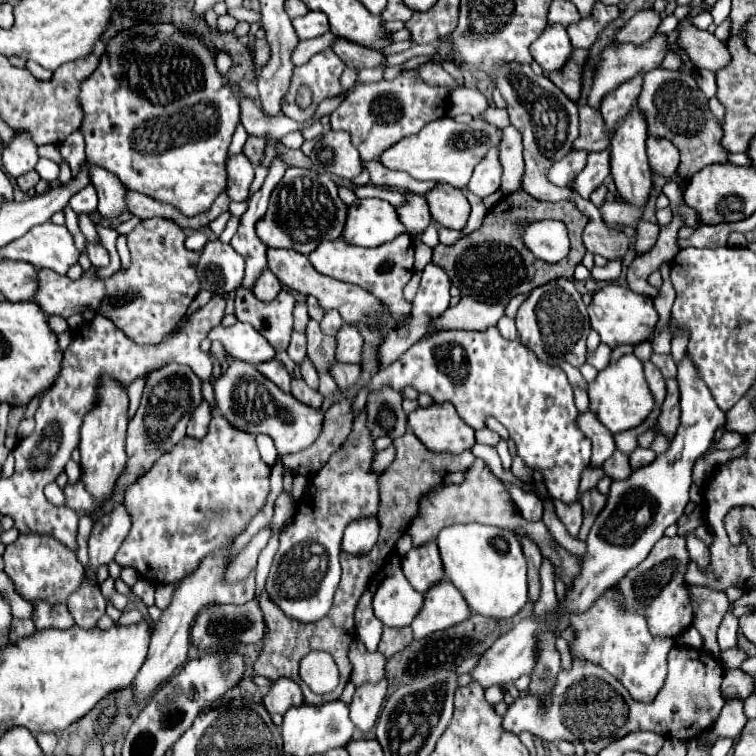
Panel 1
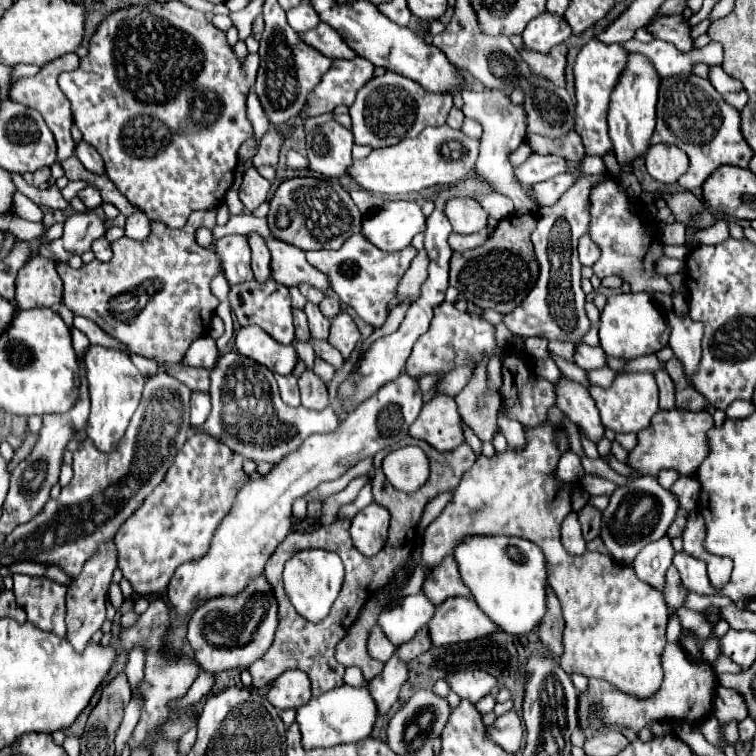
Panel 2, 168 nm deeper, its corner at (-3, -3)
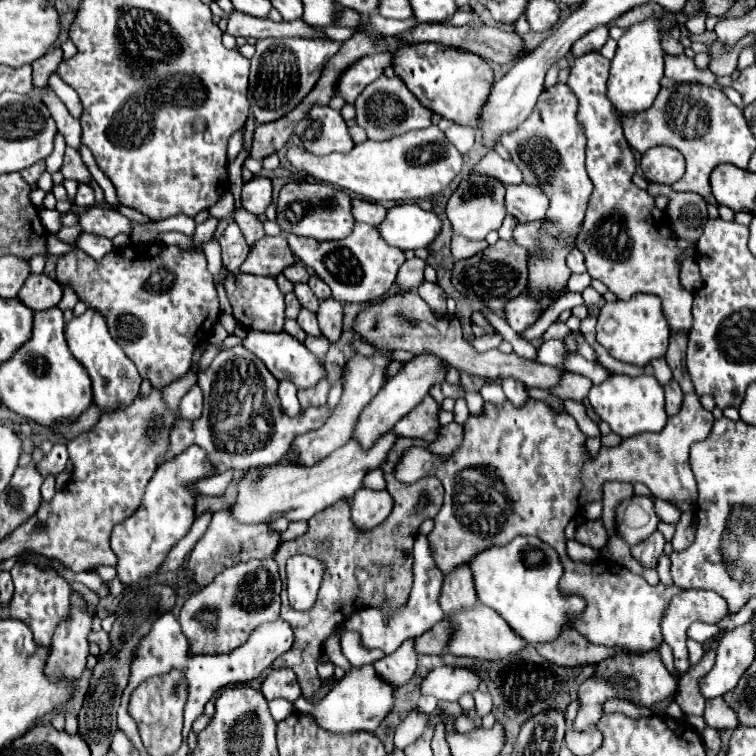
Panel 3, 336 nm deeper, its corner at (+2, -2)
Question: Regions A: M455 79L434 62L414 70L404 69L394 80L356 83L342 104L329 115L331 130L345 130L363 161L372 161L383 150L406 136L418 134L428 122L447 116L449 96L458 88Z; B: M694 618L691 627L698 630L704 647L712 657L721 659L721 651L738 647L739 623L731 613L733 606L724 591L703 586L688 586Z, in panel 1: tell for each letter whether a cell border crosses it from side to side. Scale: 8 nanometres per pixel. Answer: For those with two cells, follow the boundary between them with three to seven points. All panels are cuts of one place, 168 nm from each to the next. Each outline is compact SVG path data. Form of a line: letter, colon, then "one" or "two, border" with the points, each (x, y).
A: two, border (416, 69), (416, 72), (428, 82), (434, 85), (447, 86), (451, 90)
B: two, border (730, 610), (725, 613), (716, 630), (716, 641), (721, 650)

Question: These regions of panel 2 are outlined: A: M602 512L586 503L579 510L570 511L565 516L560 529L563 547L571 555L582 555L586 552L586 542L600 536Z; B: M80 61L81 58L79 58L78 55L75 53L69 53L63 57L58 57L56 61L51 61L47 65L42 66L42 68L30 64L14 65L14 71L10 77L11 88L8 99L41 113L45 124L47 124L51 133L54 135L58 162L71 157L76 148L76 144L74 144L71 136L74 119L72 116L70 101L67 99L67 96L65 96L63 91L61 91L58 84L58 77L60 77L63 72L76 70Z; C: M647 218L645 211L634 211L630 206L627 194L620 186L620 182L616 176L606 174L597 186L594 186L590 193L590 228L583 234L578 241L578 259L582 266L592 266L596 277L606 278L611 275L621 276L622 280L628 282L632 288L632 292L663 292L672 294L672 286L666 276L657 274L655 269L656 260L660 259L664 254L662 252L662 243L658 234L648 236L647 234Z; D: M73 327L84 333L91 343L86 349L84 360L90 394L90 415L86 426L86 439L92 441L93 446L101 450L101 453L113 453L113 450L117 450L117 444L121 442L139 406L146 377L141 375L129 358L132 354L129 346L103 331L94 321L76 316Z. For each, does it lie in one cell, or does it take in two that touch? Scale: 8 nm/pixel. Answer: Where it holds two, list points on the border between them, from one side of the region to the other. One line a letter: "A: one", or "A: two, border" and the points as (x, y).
A: two, border (578, 512), (577, 520), (581, 527), (581, 536), (585, 542)
B: two, border (40, 68), (36, 74), (21, 76), (11, 85)
C: two, border (589, 231), (589, 235), (600, 250), (592, 266)
D: two, border (91, 344), (119, 349), (128, 356)

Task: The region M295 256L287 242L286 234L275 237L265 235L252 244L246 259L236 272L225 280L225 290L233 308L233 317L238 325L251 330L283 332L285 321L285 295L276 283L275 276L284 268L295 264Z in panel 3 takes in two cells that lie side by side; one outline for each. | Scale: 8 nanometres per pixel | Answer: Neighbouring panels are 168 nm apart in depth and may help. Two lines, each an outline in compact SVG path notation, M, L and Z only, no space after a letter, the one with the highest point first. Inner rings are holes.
M286 234L275 237L265 235L252 244L239 272L275 278L283 273L284 268L295 264L295 259Z
M236 271L225 280L225 290L233 308L233 317L238 325L251 330L283 332L285 321L285 295L275 278L255 276Z

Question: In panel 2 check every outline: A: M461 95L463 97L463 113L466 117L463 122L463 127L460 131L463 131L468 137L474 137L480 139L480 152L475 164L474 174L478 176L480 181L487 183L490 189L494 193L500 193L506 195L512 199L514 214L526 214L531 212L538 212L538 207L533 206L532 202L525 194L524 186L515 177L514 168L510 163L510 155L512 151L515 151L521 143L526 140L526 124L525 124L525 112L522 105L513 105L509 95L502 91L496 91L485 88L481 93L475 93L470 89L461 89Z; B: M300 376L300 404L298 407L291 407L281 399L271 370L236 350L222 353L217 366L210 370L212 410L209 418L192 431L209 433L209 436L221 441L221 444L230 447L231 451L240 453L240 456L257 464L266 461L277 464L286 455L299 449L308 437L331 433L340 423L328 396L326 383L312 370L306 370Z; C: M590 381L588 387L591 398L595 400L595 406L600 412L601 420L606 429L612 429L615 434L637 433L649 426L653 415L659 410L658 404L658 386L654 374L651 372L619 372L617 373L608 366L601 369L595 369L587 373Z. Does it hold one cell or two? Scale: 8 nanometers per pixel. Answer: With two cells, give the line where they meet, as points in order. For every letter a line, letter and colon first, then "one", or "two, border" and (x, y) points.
A: two, border (466, 118), (468, 116), (473, 118), (480, 124), (480, 138)
B: two, border (299, 404), (317, 410), (331, 405)
C: two, border (618, 373), (608, 386), (598, 386), (596, 384), (590, 386)

